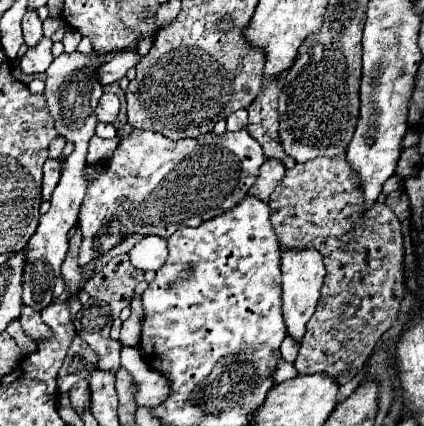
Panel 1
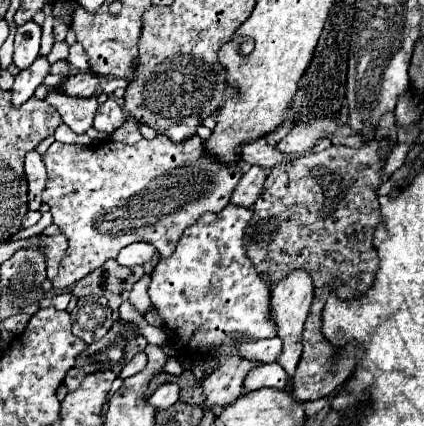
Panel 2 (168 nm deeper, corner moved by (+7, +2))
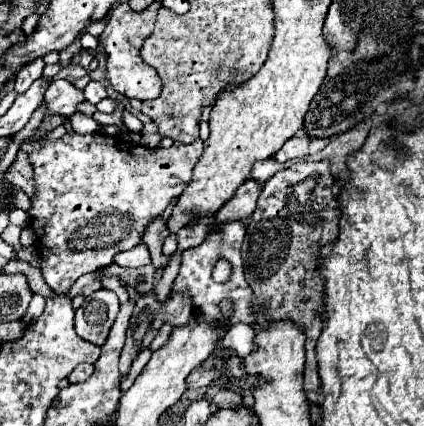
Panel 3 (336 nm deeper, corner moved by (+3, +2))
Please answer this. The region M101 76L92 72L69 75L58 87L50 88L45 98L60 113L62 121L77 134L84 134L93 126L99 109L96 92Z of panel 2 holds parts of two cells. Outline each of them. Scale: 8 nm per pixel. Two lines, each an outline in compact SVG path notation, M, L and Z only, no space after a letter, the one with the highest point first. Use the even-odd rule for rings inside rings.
M80 72L77 75L69 75L58 88L70 97L93 97L98 91L100 79L101 76L92 72Z
M58 87L50 88L45 100L57 109L62 121L77 134L84 134L93 126L95 113L99 109L96 95L87 98L70 97Z

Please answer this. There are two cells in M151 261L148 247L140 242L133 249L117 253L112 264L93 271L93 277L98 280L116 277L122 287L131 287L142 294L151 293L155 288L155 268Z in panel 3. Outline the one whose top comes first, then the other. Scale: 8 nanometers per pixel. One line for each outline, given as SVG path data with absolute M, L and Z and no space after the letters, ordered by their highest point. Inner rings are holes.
M140 242L133 249L128 249L117 253L114 256L113 263L117 263L122 267L138 268L143 265L151 264L152 258L148 247Z
M113 263L93 271L93 277L101 280L102 277L116 277L122 287L131 287L139 293L146 294L153 292L154 283L154 265L148 264L138 268L128 268Z

